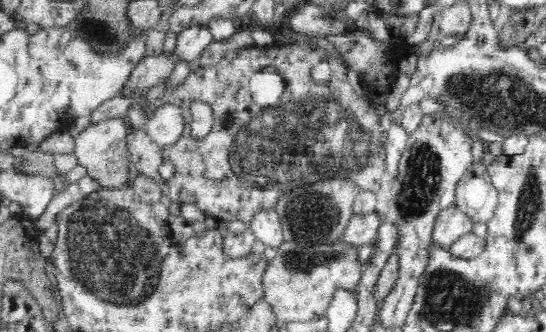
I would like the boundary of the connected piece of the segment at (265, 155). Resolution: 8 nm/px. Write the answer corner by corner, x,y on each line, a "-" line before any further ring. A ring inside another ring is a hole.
248,52
244,54
230,53
218,65
200,67
200,96
192,94
192,80
196,72
191,72
184,78
181,85
174,86
177,91
178,105
183,114
190,119
189,104
192,100
200,99
212,106
214,124
212,130
201,139
192,135
192,125
186,125
184,134
177,144
171,147
156,144
151,140
146,127
130,127
127,136
127,146
132,157
132,168
138,173
154,178
162,192
170,194
176,200
193,203
206,215
217,221
230,222
242,220
248,224
261,209
274,209
279,198
292,188
310,190
313,184
324,184
324,180
348,180
356,184
356,188
371,189
377,193
380,184
384,184
384,167
388,165
388,128
384,128
384,120
380,119
380,112
376,112
376,103
373,101
373,92
364,88
364,92
356,92
352,84
348,83
346,68
336,59
330,59
328,64
328,80
320,80
320,96
322,98
298,98
288,102
278,102
262,106
251,99
250,82
254,68
248,66
252,58
-
170,161
175,172
168,180
158,173
163,162

